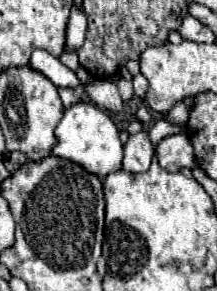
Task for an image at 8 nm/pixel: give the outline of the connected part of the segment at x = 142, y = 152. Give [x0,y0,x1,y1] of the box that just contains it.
[123,132,155,174]

